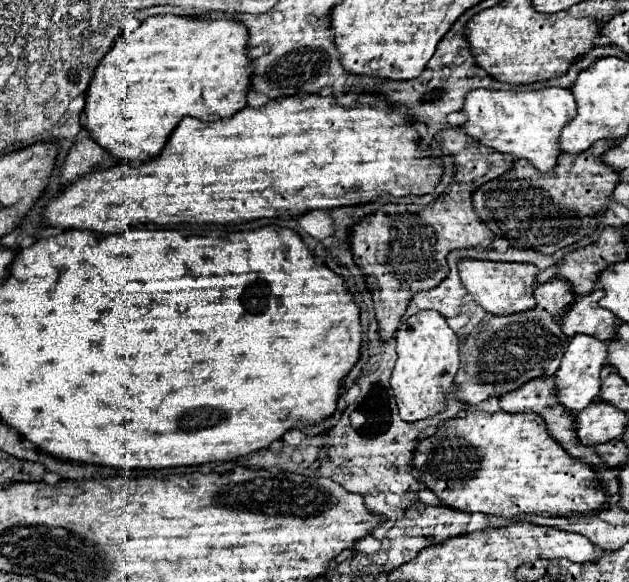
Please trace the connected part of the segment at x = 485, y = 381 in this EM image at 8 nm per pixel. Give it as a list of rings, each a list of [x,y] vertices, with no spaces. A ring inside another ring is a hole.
[[[552,278],[546,284],[534,288],[536,306],[510,314],[494,316],[488,314],[472,334],[468,334],[460,346],[462,366],[456,374],[456,398],[470,408],[480,406],[490,396],[504,396],[512,390],[518,390],[528,380],[540,376],[554,376],[558,370],[560,358],[566,352],[568,338],[560,330],[560,316],[572,304],[574,294],[566,280]]]

